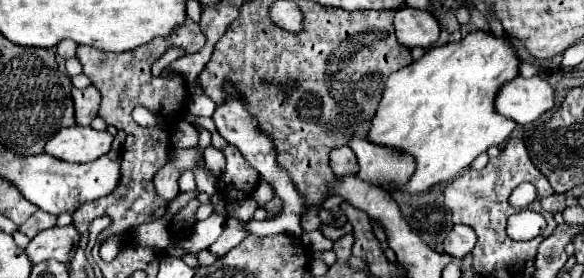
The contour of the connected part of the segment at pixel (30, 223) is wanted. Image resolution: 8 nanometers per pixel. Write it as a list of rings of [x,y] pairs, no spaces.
[[[38,209],[24,225],[18,227],[18,231],[24,233],[24,235],[28,235],[28,237],[32,239],[32,237],[38,235],[40,231],[50,229],[50,227],[54,227],[54,225],[56,225],[56,217],[54,217],[54,215],[48,215],[48,213],[44,213],[44,211]]]

